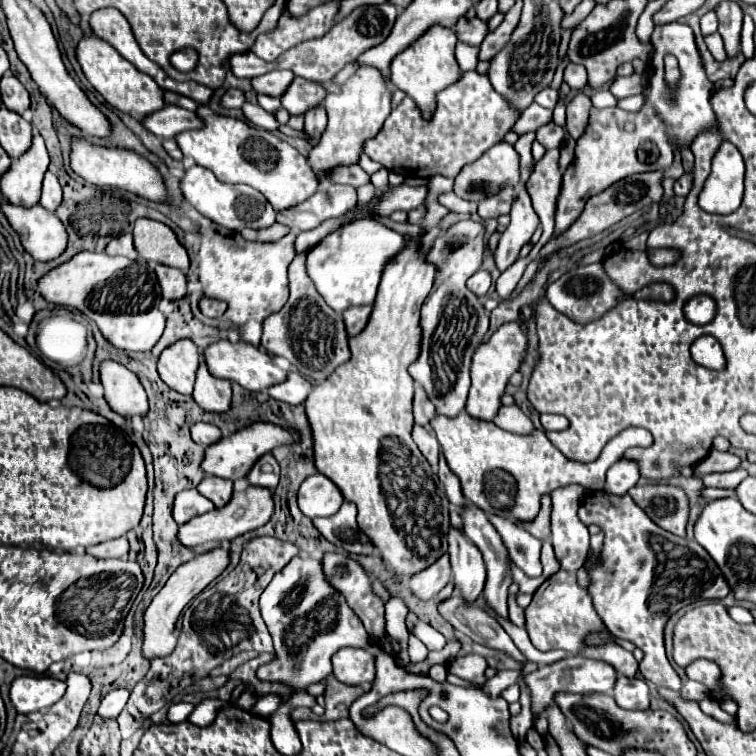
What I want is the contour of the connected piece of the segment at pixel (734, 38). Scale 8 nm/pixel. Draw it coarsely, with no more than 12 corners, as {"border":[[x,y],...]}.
{"border":[[737,2],[715,8],[727,56],[739,52],[743,12]]}

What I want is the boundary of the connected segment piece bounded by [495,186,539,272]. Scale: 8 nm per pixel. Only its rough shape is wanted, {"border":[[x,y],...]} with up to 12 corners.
{"border":[[527,188],[511,206],[511,224],[501,234],[495,264],[505,272],[533,236],[539,218]]}

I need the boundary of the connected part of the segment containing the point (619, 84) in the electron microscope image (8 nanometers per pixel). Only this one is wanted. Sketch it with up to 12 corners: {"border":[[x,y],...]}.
{"border":[[645,74],[615,78],[611,92],[615,98],[643,94],[647,88]]}

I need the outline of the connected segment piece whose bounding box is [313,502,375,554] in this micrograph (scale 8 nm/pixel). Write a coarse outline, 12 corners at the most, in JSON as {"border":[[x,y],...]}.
{"border":[[355,504],[313,518],[325,540],[351,554],[375,548],[357,528]]}

